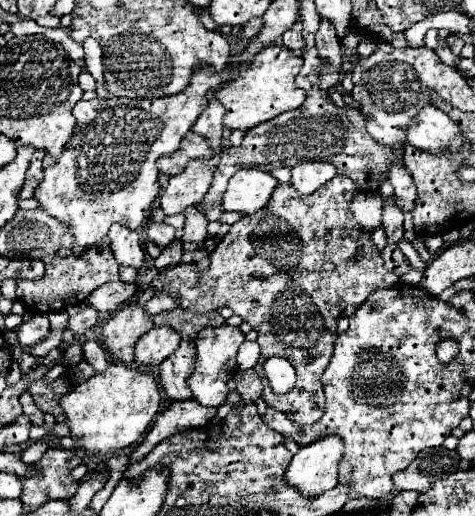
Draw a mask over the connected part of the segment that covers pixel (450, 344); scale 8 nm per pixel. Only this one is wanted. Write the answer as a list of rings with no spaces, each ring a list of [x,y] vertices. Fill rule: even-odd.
[[[443,339],[439,345],[437,345],[437,357],[443,361],[443,363],[449,363],[453,359],[453,355],[457,355],[459,347],[455,341],[451,339]]]

